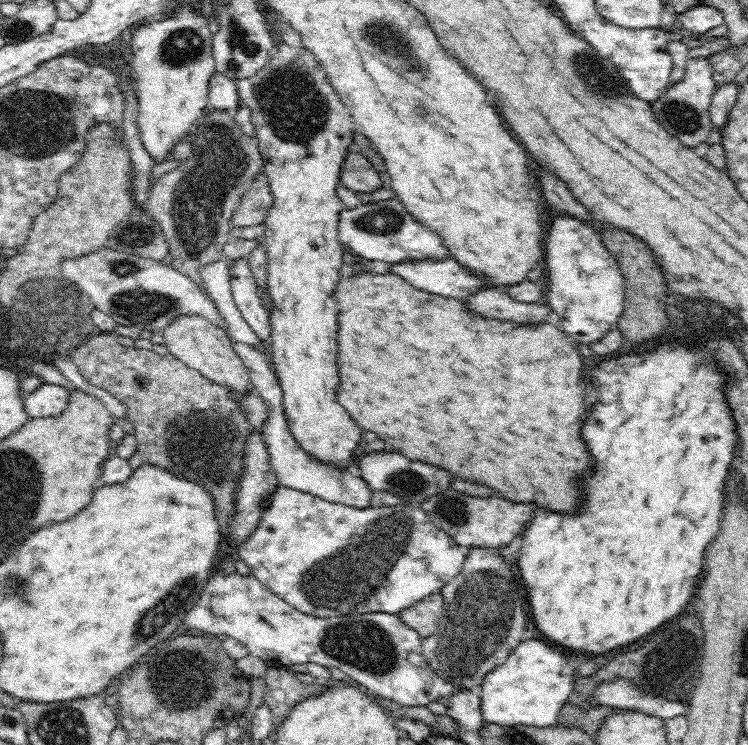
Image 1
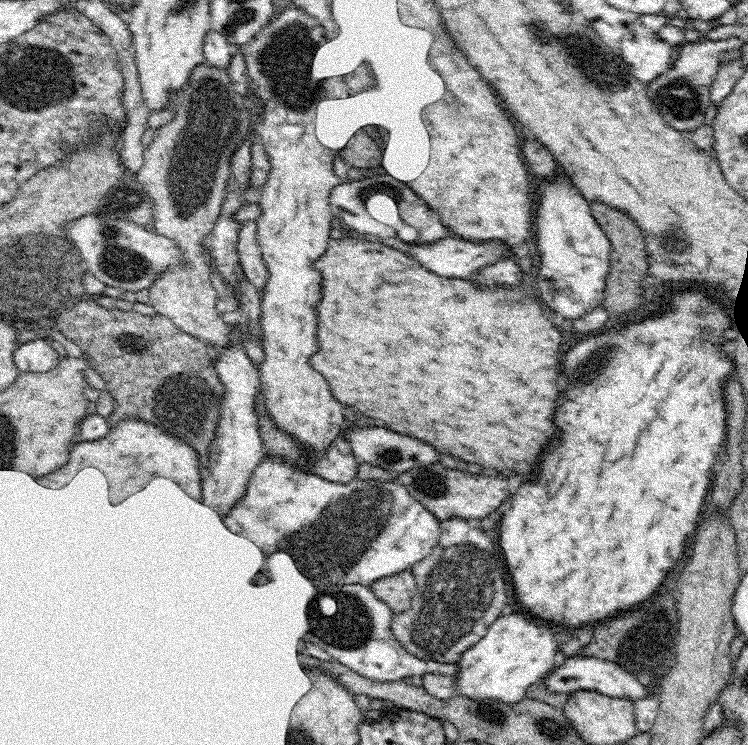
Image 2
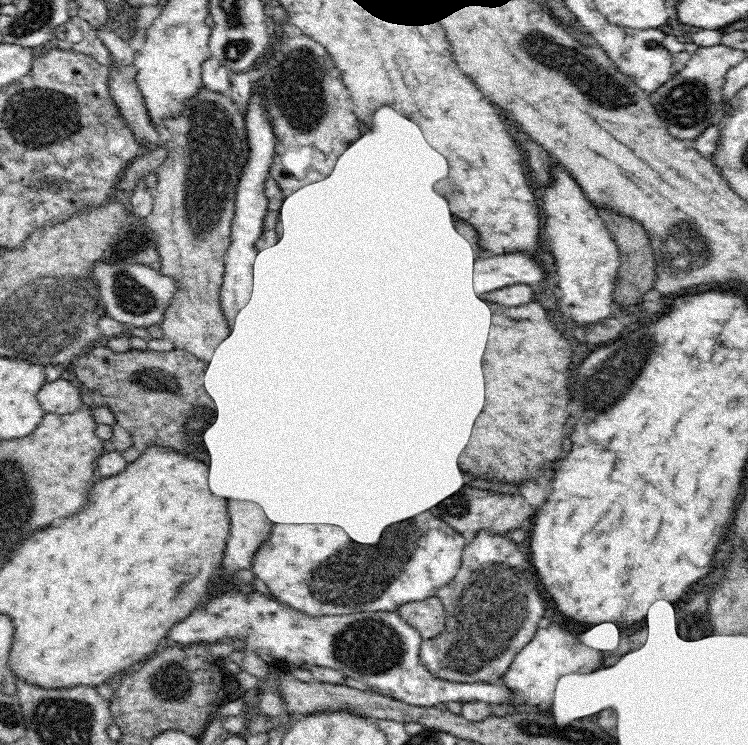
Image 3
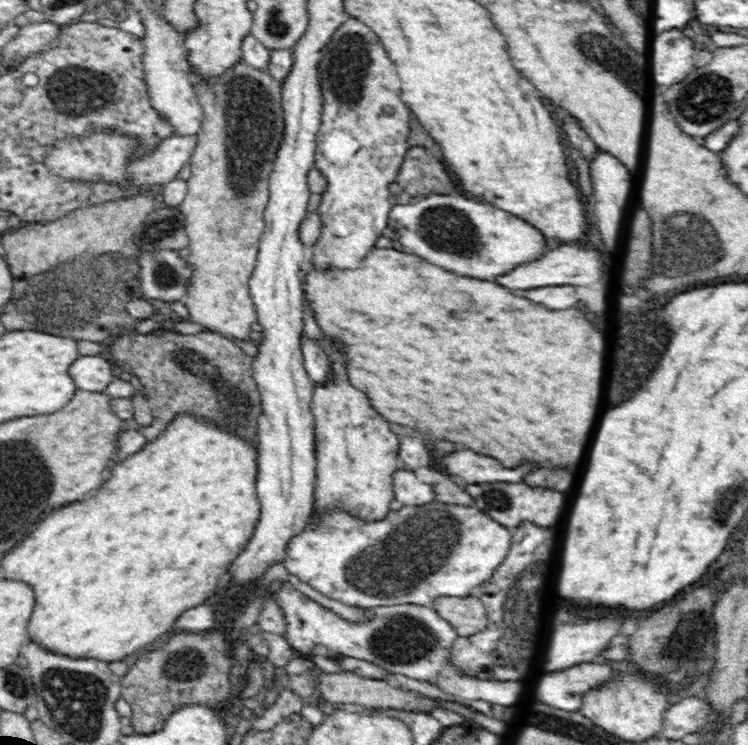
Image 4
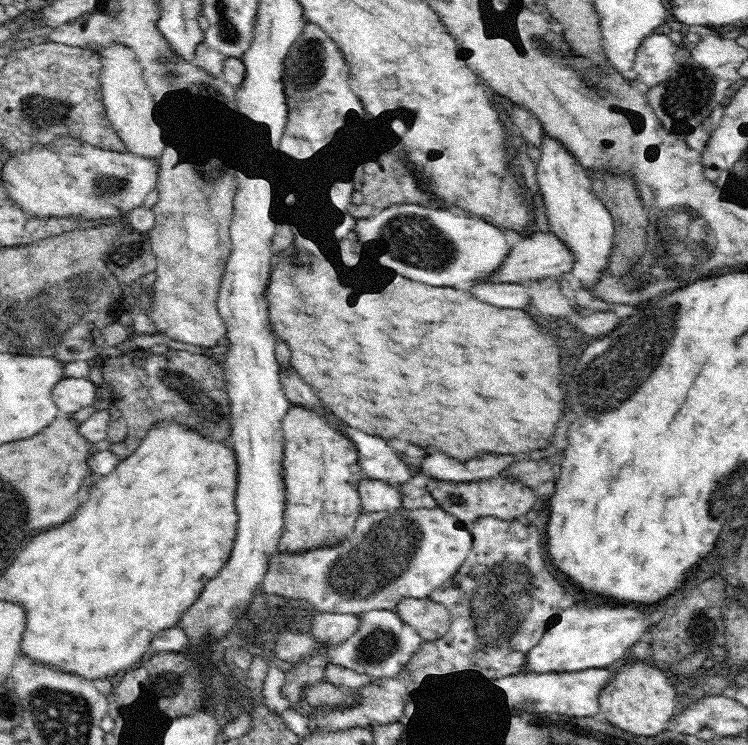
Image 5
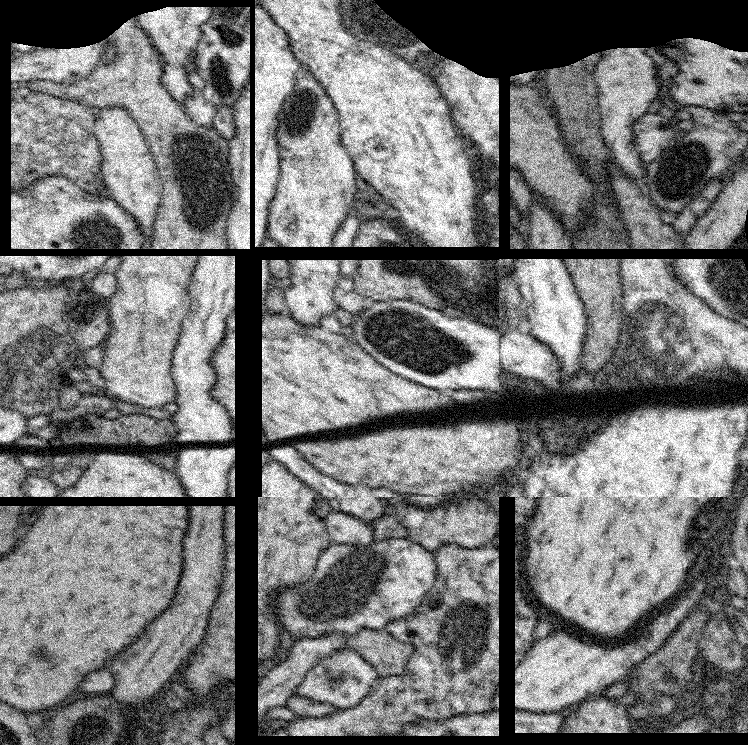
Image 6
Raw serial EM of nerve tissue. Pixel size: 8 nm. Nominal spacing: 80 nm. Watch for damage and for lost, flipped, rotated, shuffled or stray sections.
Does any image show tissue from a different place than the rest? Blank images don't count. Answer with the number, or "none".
none

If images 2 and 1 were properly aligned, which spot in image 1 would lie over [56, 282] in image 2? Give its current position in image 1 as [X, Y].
[69, 323]

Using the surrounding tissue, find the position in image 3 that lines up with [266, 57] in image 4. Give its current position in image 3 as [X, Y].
[223, 72]

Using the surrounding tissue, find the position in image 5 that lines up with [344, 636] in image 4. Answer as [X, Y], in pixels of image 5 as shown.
[316, 646]

